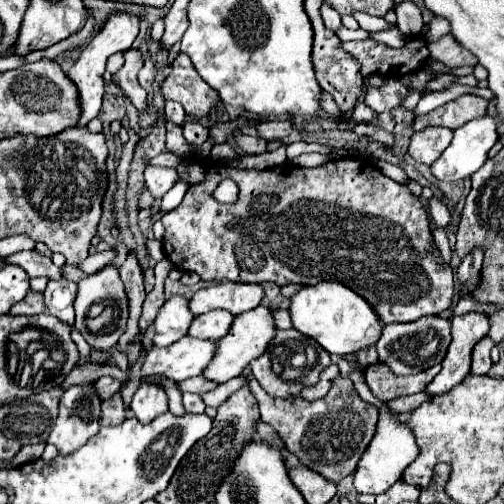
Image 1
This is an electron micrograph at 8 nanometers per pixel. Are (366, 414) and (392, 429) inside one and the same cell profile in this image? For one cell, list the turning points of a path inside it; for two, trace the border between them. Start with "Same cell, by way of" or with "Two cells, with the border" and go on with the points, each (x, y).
Two cells, with the border (350, 378), (360, 397), (367, 403), (375, 405), (379, 411), (376, 434), (370, 445), (368, 445), (367, 451), (362, 455), (354, 472)

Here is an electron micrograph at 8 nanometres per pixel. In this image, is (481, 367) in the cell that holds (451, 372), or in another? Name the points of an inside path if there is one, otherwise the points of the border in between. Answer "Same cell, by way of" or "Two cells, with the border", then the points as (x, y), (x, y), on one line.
Two cells, with the border (470, 374), (471, 354), (473, 348), (476, 346), (476, 343), (480, 341), (480, 339), (483, 339), (485, 336), (487, 336)

